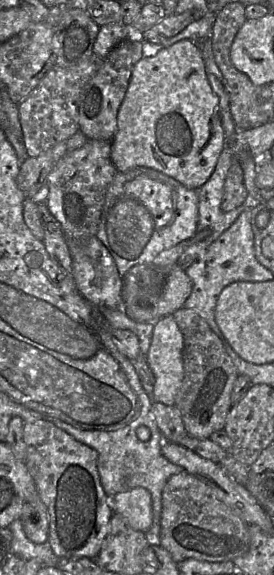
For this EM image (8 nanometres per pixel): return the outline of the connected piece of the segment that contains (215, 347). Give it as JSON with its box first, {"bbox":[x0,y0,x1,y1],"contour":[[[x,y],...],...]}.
{"bbox":[171,307,238,439],"contour":[[[182,307],[171,315],[184,339],[184,377],[176,396],[175,407],[180,412],[188,435],[208,439],[215,431],[224,429],[232,406],[231,393],[238,372],[220,337],[199,314]]]}

